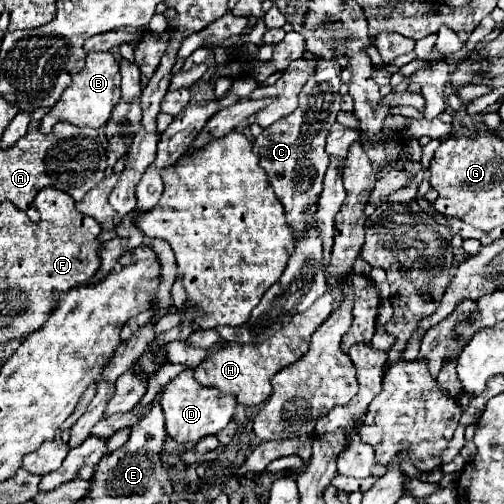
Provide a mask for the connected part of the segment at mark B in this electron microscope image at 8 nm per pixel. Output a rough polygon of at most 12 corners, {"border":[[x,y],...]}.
{"border":[[88,52],[40,132],[100,128],[120,100],[112,52]]}

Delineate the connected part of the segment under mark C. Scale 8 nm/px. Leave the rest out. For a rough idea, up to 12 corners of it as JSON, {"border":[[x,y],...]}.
{"border":[[318,60],[298,108],[254,140],[294,252],[254,322],[218,326],[258,344],[326,286],[318,204],[340,66]]}

